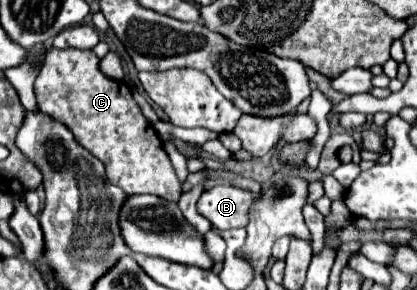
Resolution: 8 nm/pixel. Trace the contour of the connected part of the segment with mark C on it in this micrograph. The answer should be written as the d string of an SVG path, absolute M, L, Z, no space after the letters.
M49 48L41 72L35 78L35 96L37 96L37 106L45 114L65 124L73 132L75 140L105 164L107 178L111 184L123 188L127 194L157 194L171 202L179 200L181 182L175 174L175 168L167 152L163 150L163 142L141 114L137 102L131 96L129 86L123 80L107 78L99 70L99 58L95 56L95 52L79 50L79 48Z

